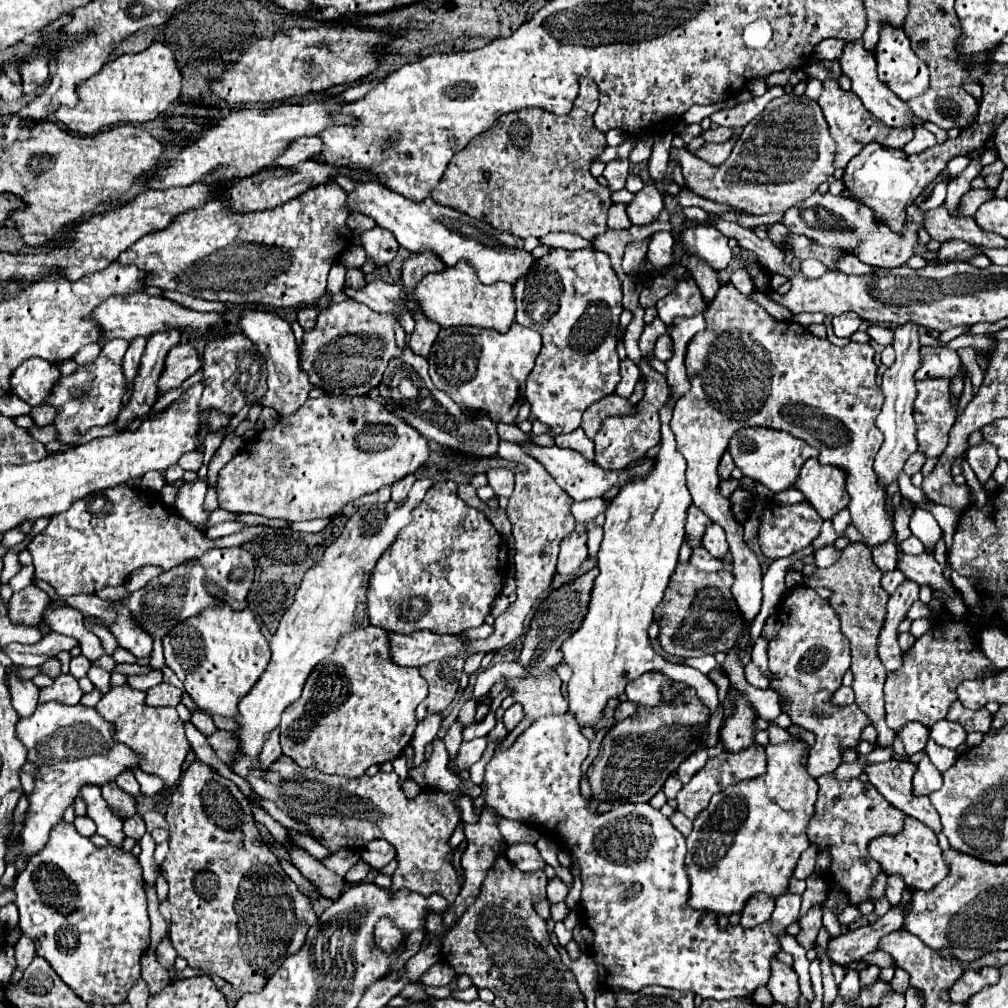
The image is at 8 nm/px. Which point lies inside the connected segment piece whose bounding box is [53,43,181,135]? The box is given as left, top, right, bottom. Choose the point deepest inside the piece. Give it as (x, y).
(134, 88)

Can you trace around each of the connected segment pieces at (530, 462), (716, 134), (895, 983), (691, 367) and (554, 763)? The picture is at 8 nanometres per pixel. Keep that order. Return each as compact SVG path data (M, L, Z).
M499 441L499 451L501 453L497 453L497 455L501 455L503 459L515 459L517 463L527 467L527 473L523 473L521 479L515 479L515 491L509 497L509 505L507 505L507 515L513 525L513 537L515 537L515 547L517 547L517 555L515 555L517 601L513 605L509 605L509 609L501 617L495 619L495 623L493 623L495 631L487 639L475 641L475 647L471 647L471 651L475 651L475 653L497 651L497 649L509 645L511 641L515 641L523 633L525 615L529 613L533 603L537 603L551 585L551 577L555 571L557 555L559 555L559 543L565 535L569 535L575 529L575 519L571 517L571 511L569 511L573 501L555 483L555 479L551 479L551 475L547 475L547 471L535 459L525 455L517 443Z
M719 127L719 129L709 129L709 131L705 131L701 137L703 137L705 141L709 141L709 143L725 143L725 141L729 141L729 139L733 137L733 133L735 133L735 129Z
M896 968L895 974L892 980L890 981L892 989L898 993L905 993L909 988L909 974L903 969Z
M731 283L721 285L721 289L719 289L715 301L713 301L713 303L707 307L707 311L705 311L705 321L707 321L705 331L701 331L699 335L695 335L695 337L691 339L689 347L687 347L685 365L687 365L687 375L689 375L689 379L691 379L691 391L685 393L685 395L675 403L673 419L671 419L671 431L673 431L675 439L677 439L677 449L681 451L681 455L683 455L685 461L687 461L687 471L685 471L685 475L687 475L687 489L691 491L693 503L695 503L713 523L721 525L721 527L725 529L725 533L727 533L729 551L731 551L731 557L733 557L733 559L731 559L731 561L733 561L733 577L735 577L735 583L731 585L731 593L733 593L735 603L737 603L737 607L739 607L739 611L741 611L741 617L743 617L743 621L745 621L745 625L747 625L747 629L743 631L743 635L737 639L737 649L741 649L741 651L751 651L753 643L751 643L751 637L749 637L749 627L751 627L751 623L755 621L755 617L759 615L759 609L761 609L761 577L763 577L763 571L761 571L761 565L759 565L755 553L753 553L753 551L745 545L745 541L743 541L743 525L735 519L735 515L733 515L733 511L731 511L731 501L725 499L725 497L719 493L717 465L719 465L719 461L721 461L721 455L723 455L725 449L727 449L727 441L731 439L731 435L735 435L735 431L739 431L739 429L743 429L743 427L771 427L771 429L783 429L783 431L795 435L797 439L803 439L803 441L807 441L809 445L817 447L817 449L819 449L819 463L821 463L821 465L835 465L835 467L839 467L839 469L843 469L843 471L847 473L845 489L847 489L847 493L851 495L851 501L849 501L851 521L853 521L853 525L857 527L857 531L865 537L867 547L881 545L881 543L885 543L885 541L893 535L893 521L889 519L889 515L887 515L887 511L885 511L885 487L879 483L879 477L877 477L875 471L873 471L875 453L879 451L879 447L881 447L881 443L883 443L883 433L881 433L881 431L877 429L877 425L875 425L875 417L879 415L881 405L883 405L883 391L881 391L881 387L879 387L877 381L875 381L875 375L877 375L877 365L873 363L875 351L873 351L873 347L871 347L869 343L847 343L845 347L837 347L837 345L829 343L827 339L815 337L813 333L809 333L805 327L801 327L801 325L795 323L795 321L777 321L777 319L773 319L761 305L749 301L747 295L739 293Z
M563 713L563 715L549 715L543 719L533 721L531 727L527 727L523 733L517 735L515 743L499 753L493 753L491 761L485 765L485 805L491 807L499 817L505 819L513 819L519 823L531 823L535 827L541 827L545 831L553 831L555 837L559 837L559 841L563 843L563 849L571 855L571 865L577 865L581 871L581 883L583 883L583 893L581 893L581 921L583 925L587 925L593 931L593 941L591 941L591 951L593 951L593 959L595 965L599 969L599 983L603 989L609 989L613 993L621 993L621 991L641 991L643 987L649 985L661 985L661 987L671 987L677 991L691 991L695 995L701 995L705 999L717 999L717 1001L725 1001L725 999L733 999L733 997L747 997L751 995L759 985L767 985L767 979L771 975L769 969L769 961L775 955L775 951L781 951L779 933L785 933L785 927L795 923L799 917L799 907L801 907L801 895L793 895L793 893L785 893L775 900L775 908L771 915L771 923L761 923L755 929L743 929L739 923L737 925L727 925L725 929L719 927L717 919L711 919L711 915L707 915L705 919L701 919L701 911L695 911L689 905L689 879L685 873L685 837L671 825L671 821L659 811L653 809L649 803L637 803L637 805L621 805L617 809L611 809L607 813L597 815L597 809L593 807L591 801L587 801L585 797L579 795L579 781L581 781L581 763L585 761L589 751L589 741L583 737L579 723L575 723L575 719L571 719L571 715Z

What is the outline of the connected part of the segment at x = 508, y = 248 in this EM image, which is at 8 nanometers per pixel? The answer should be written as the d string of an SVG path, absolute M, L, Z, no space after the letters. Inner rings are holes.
M357 183L357 187L347 193L347 209L371 217L379 227L391 231L397 243L411 253L431 249L449 267L455 265L459 259L467 259L477 269L481 283L505 281L513 285L519 275L525 275L535 261L531 253L523 251L523 239L517 239L509 233L499 233L479 219L471 219L457 209L435 203L431 197L417 203L383 185Z

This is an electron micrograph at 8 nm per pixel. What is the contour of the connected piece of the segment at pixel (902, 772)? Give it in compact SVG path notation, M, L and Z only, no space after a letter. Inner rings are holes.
M885 761L885 763L873 763L865 767L865 773L869 775L869 781L877 787L877 791L897 809L905 811L907 815L919 819L927 827L931 827L935 833L941 831L939 815L935 807L931 807L929 797L917 797L911 791L911 779L917 771L917 765L913 763L901 763L901 761Z

